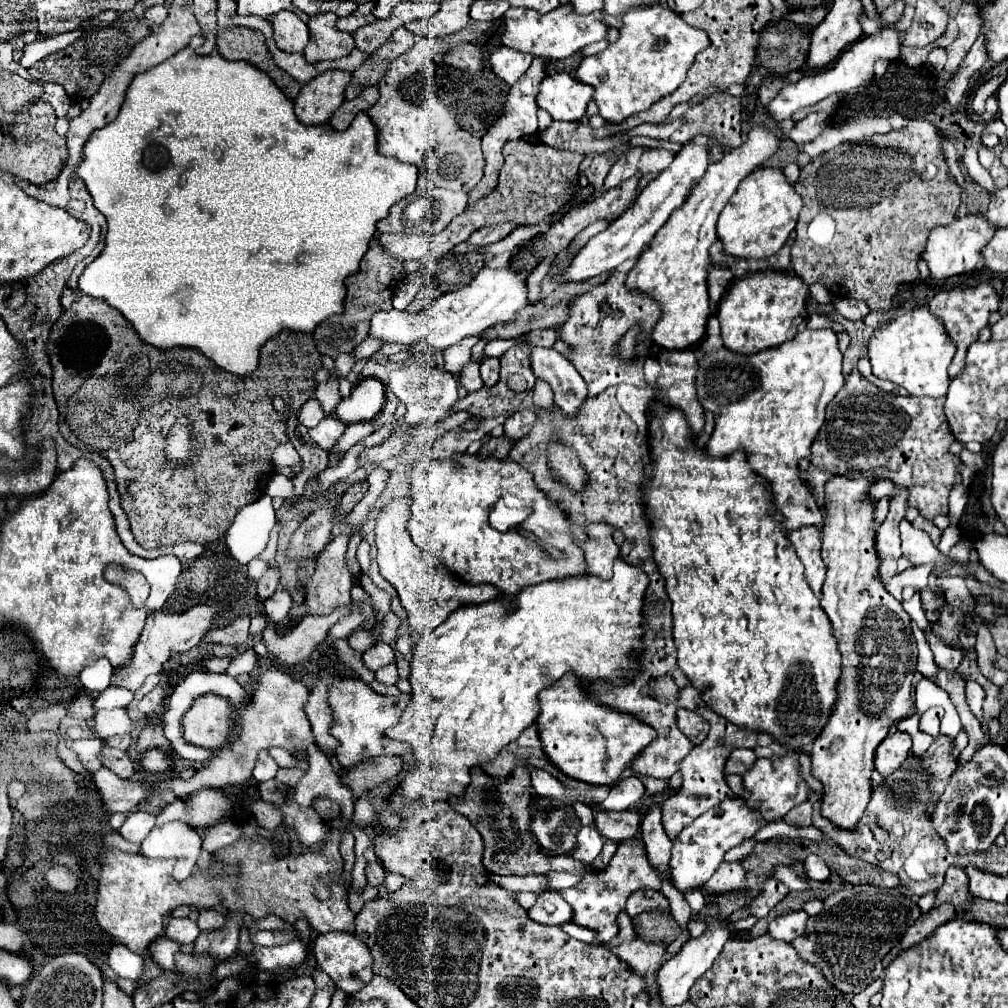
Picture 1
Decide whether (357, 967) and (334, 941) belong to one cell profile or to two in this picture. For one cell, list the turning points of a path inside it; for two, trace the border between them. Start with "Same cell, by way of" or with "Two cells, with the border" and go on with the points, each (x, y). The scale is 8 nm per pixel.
Same cell, by way of (360, 955), (342, 954)

